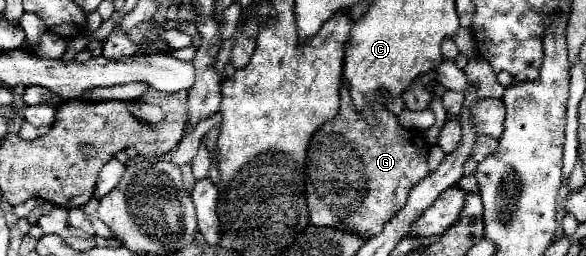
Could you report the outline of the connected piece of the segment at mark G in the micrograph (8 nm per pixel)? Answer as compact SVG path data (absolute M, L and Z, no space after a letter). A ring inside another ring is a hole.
M345 78L341 80L339 96L341 108L337 116L313 134L307 148L307 164L313 166L313 178L309 178L305 186L309 222L375 236L383 230L383 224L405 206L409 190L429 174L429 144L421 132L403 128L385 106L373 104L377 122L369 124L363 114L355 110Z

